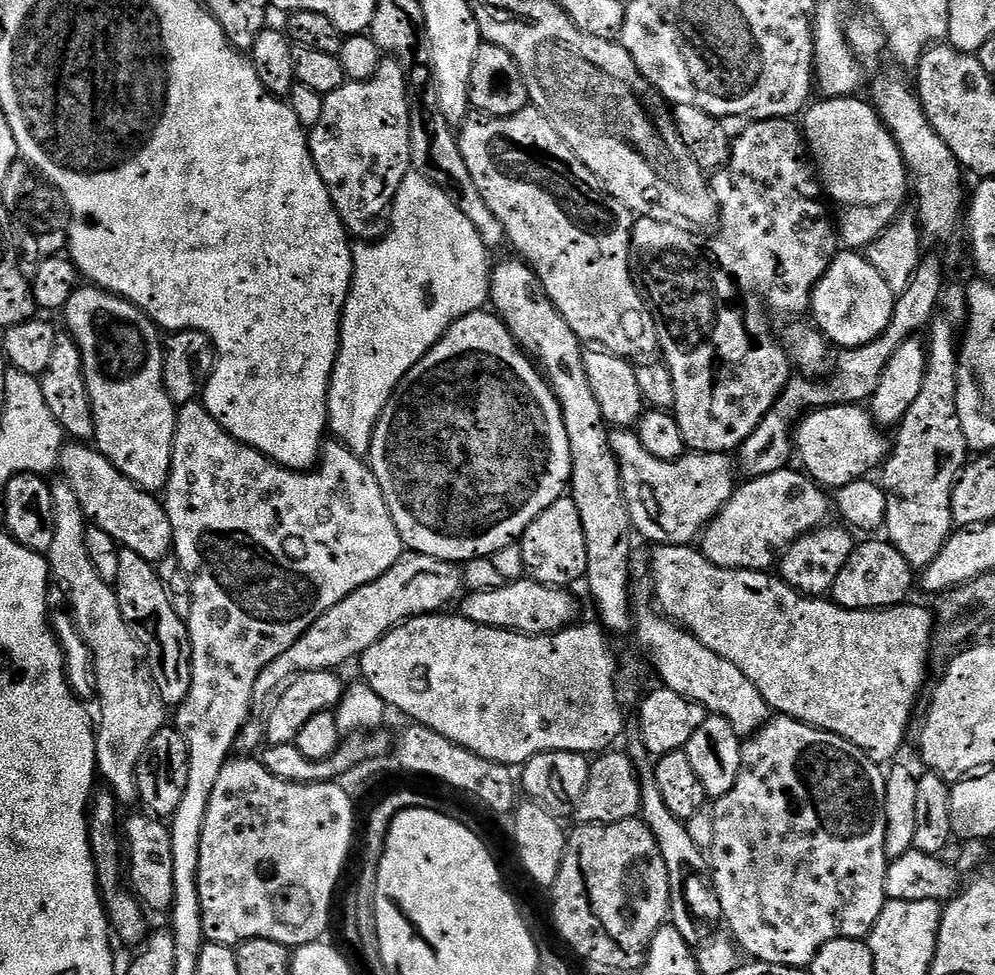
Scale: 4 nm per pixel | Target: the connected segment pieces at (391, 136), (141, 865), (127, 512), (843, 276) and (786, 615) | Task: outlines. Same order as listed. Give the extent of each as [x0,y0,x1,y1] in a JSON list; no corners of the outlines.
[[308,58,412,233],[122,814,174,913],[58,442,173,564],[810,250,895,350],[651,544,934,765]]

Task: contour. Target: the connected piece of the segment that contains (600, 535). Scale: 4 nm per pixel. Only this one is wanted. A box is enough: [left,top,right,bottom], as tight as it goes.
[490,259,634,636]

